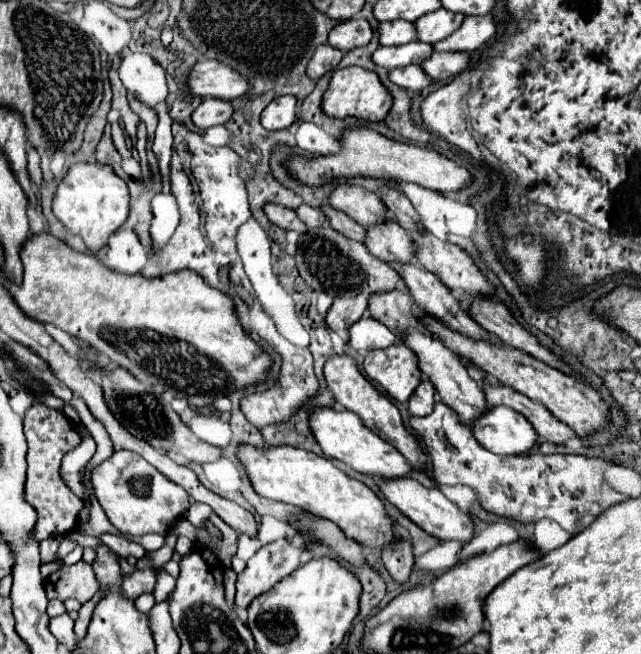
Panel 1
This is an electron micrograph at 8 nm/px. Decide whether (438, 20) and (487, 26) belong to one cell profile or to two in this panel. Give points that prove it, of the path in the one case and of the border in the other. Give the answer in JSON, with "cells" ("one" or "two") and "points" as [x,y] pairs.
{"cells":"two","points":[[433,44],[444,41],[455,33],[463,24],[466,16]]}

